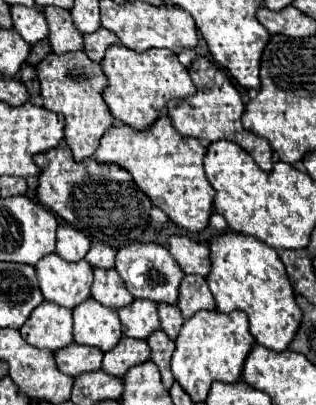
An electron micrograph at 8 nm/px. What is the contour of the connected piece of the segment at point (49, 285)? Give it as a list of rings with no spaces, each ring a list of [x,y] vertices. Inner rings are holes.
[[[56,254],[44,256],[36,264],[44,300],[64,308],[76,308],[90,298],[92,266],[86,260],[66,262]]]

